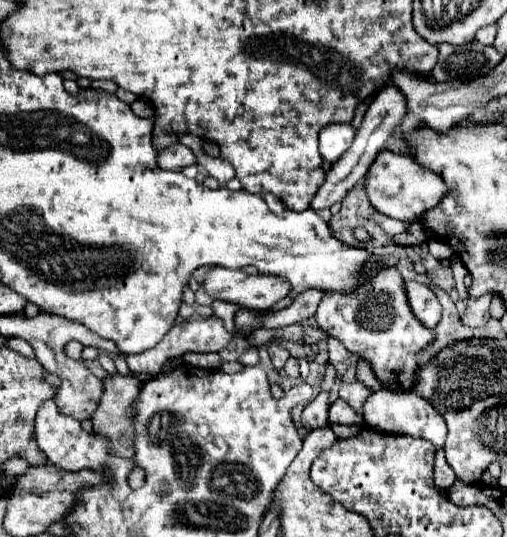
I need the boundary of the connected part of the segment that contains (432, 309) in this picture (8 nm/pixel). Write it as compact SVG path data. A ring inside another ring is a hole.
M405 280L405 294L415 318L423 322L423 326L435 328L441 318L441 304L433 294L433 290L421 282Z

